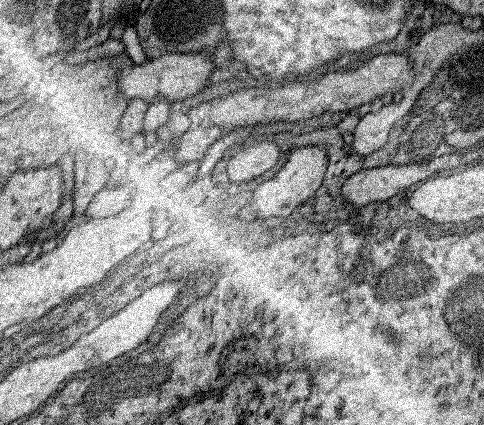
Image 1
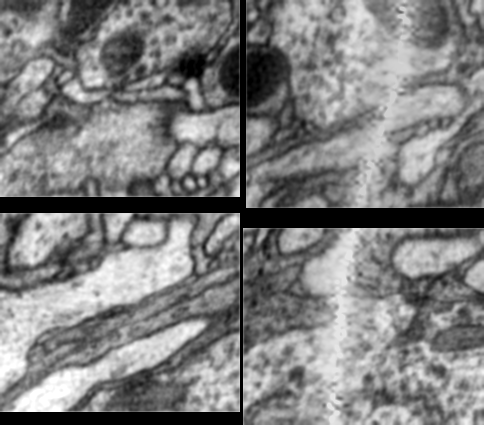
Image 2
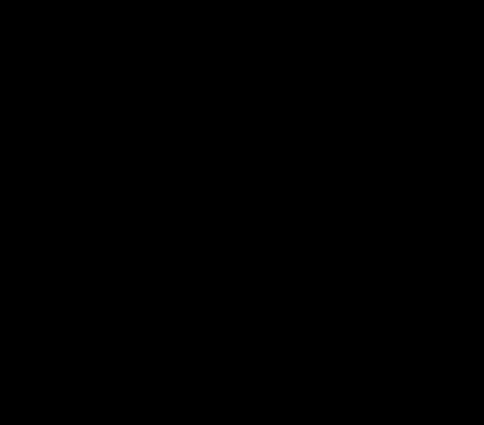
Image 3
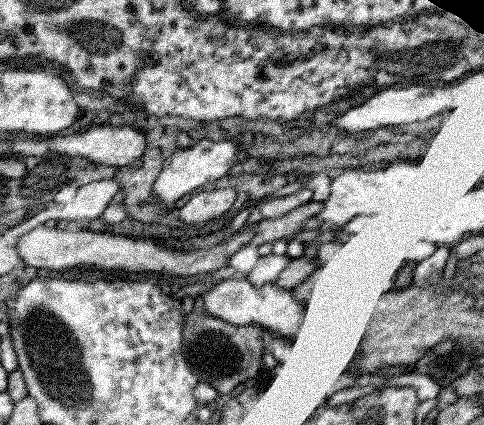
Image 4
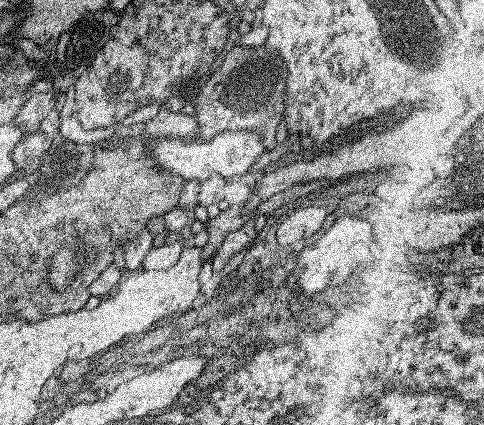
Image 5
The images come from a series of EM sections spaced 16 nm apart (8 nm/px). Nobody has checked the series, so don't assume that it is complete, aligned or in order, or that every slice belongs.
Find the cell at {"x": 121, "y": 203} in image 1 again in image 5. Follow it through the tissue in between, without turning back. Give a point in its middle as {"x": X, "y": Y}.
{"x": 159, "y": 259}

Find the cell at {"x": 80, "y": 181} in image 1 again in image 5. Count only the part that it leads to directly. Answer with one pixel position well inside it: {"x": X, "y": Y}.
{"x": 136, "y": 251}

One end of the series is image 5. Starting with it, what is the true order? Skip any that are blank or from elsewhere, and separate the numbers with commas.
5, 4, 2, 1

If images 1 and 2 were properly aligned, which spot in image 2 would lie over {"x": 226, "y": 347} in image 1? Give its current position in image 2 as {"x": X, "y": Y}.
{"x": 256, "y": 404}

